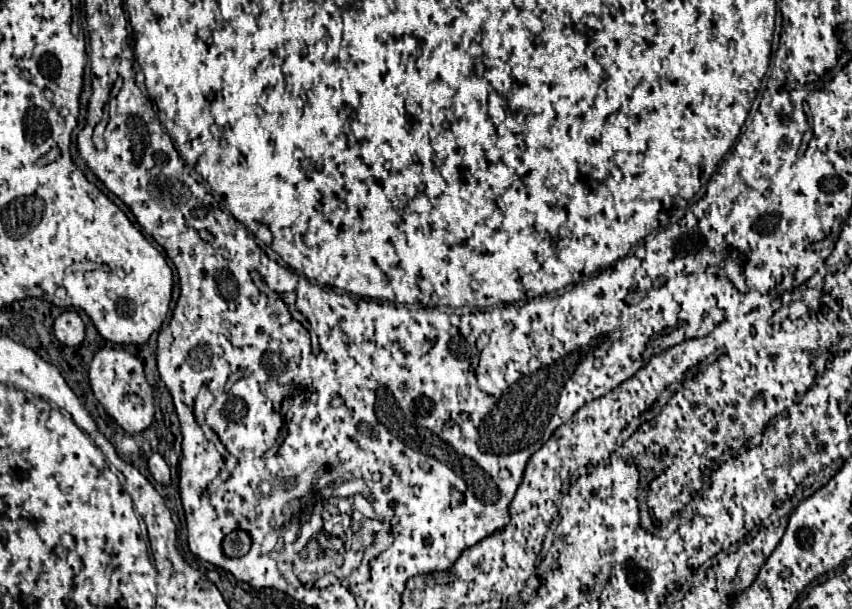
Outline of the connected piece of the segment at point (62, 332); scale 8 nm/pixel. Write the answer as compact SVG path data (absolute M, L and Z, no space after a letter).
M67 310L57 316L53 324L53 332L59 342L67 346L79 346L85 338L85 324L75 310Z

